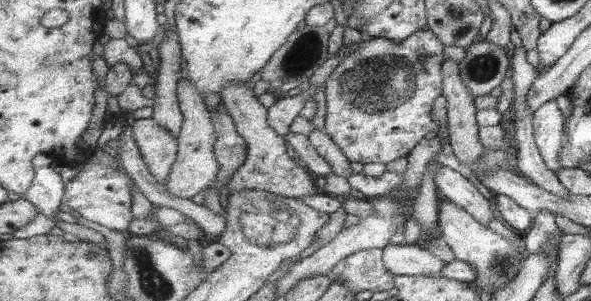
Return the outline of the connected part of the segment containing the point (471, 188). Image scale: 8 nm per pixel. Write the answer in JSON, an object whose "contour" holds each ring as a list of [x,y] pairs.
{"contour":[[[440,164],[440,168],[436,170],[434,181],[436,181],[443,198],[464,208],[483,226],[490,226],[490,222],[494,218],[491,200],[488,200],[484,194],[480,194],[480,190],[466,176],[462,176],[460,172]]]}

